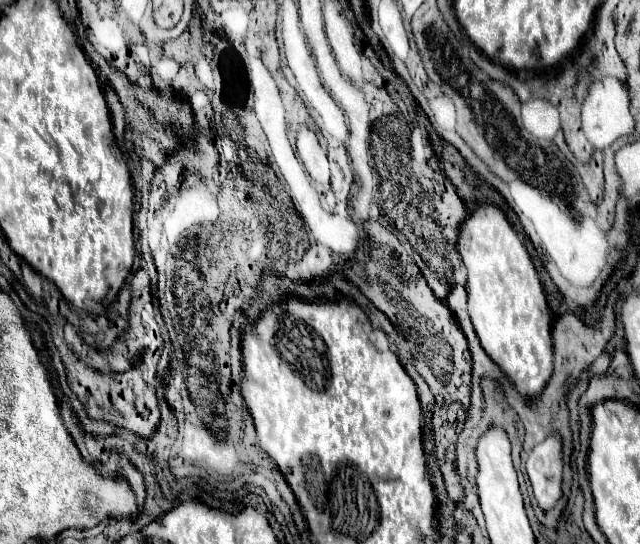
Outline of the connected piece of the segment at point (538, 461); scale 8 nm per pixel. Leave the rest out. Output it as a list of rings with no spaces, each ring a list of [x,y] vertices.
[[[549,437],[529,451],[527,475],[539,505],[549,511],[561,497],[561,441],[557,437]]]

